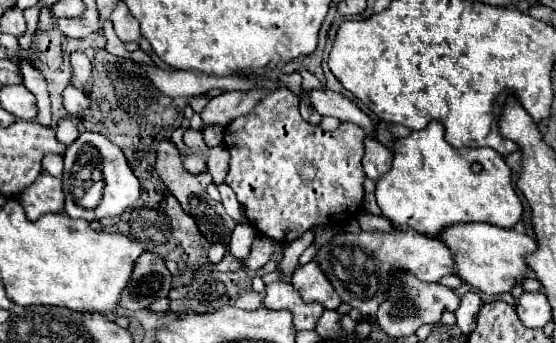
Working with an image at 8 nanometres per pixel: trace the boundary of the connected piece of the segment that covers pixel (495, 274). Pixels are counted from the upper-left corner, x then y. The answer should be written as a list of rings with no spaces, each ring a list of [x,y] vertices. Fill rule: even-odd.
[[[465,224],[459,228],[445,228],[439,236],[453,252],[457,260],[457,274],[473,288],[485,294],[511,292],[517,284],[523,284],[529,272],[525,258],[537,250],[537,240],[529,234],[519,234],[515,230],[501,230],[489,224]]]

